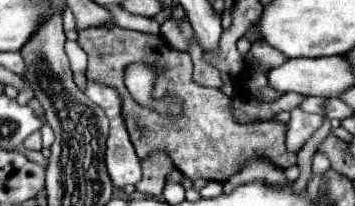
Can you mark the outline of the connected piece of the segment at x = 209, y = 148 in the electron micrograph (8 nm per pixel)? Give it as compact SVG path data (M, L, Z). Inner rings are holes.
M113 25L113 27L89 27L85 31L79 31L77 41L89 55L87 77L91 81L117 87L117 91L123 95L125 123L131 135L131 143L141 159L155 149L165 149L171 155L175 167L189 179L207 179L219 183L227 181L243 165L243 161L253 155L267 157L283 169L293 167L297 163L297 153L289 153L285 147L285 135L287 135L285 123L279 121L245 123L245 125L233 123L233 119L229 119L229 103L233 103L233 99L221 93L219 89L197 85L191 79L193 63L189 53L173 51L159 35L127 31ZM131 63L147 63L157 71L155 99L161 99L163 95L175 95L183 99L185 103L183 117L171 121L133 101L123 83L123 73Z

